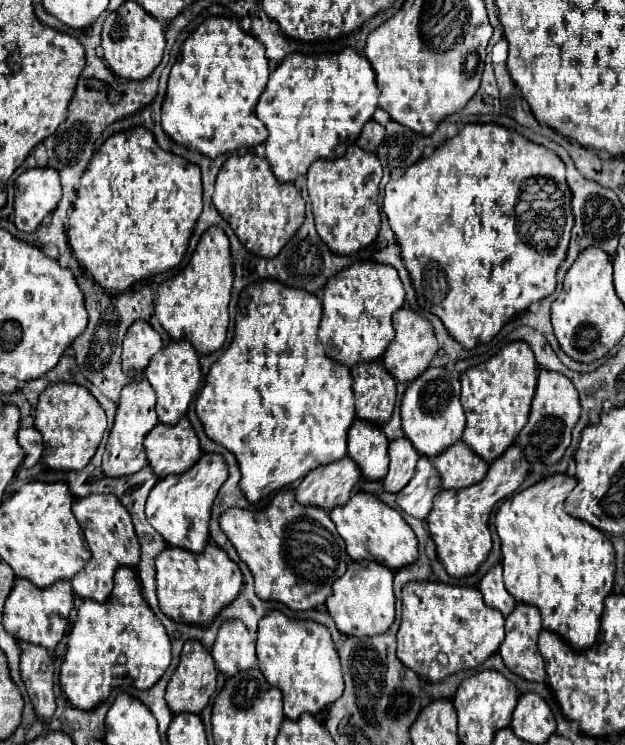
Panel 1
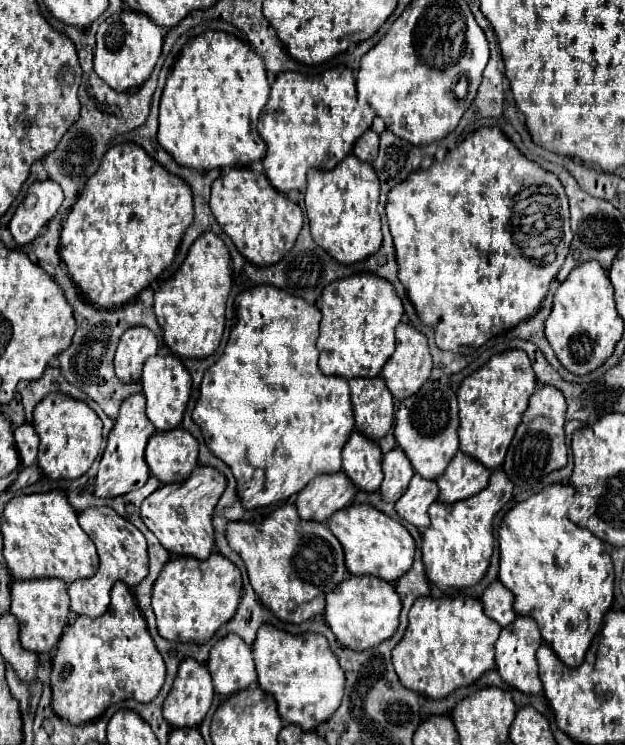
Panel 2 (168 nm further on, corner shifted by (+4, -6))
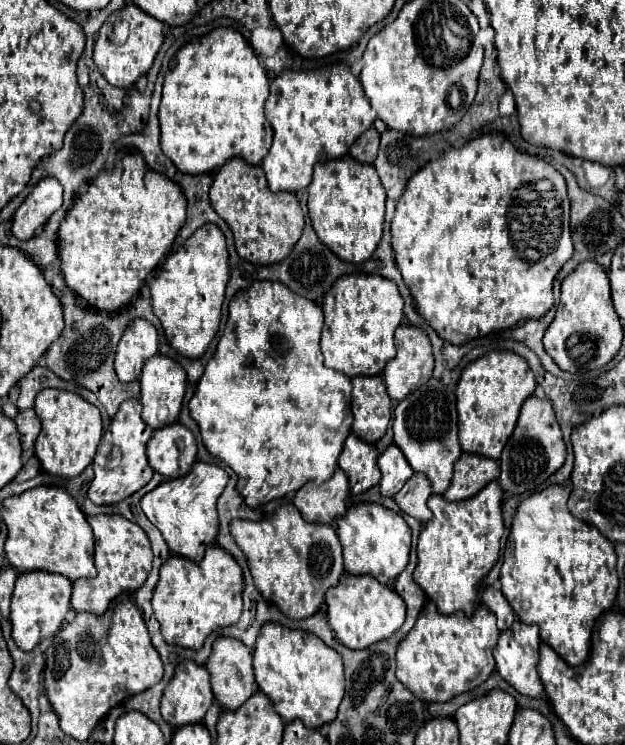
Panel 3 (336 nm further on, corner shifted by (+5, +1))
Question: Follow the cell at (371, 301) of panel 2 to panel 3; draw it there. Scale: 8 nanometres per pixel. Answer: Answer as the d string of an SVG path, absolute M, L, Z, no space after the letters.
M350 274L334 282L324 296L324 330L320 348L324 364L346 376L378 376L396 356L394 330L402 324L402 296L394 282L382 276Z

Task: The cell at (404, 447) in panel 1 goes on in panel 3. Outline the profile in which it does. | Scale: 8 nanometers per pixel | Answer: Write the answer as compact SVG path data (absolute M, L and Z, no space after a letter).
M390 444L380 454L378 466L382 472L382 480L380 480L380 494L382 496L394 496L414 474L406 456L394 444Z

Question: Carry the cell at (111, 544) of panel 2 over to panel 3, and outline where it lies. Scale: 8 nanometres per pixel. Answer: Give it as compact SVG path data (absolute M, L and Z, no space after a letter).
M88 516L88 524L94 532L94 566L98 576L94 580L76 580L72 584L72 608L76 612L102 616L118 594L134 592L146 580L152 568L152 548L142 528L122 516Z

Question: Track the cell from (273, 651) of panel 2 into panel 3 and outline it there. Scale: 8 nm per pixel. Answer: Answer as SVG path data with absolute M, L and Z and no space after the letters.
M264 624L254 644L254 676L258 688L274 702L276 712L286 720L300 718L308 728L330 724L344 696L344 664L334 648L304 630L290 630L282 624Z

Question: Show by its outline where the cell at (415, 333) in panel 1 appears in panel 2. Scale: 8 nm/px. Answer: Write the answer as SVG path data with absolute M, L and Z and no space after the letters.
M399 323L397 349L385 363L381 377L385 379L395 399L407 399L429 379L431 375L431 353L427 337L409 323Z

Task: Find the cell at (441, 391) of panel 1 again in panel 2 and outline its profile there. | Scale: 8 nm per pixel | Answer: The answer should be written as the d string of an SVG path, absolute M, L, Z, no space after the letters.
M427 381L415 395L401 401L397 411L395 439L399 447L409 457L415 473L425 479L437 479L453 455L459 451L457 439L459 413L457 413L457 397L455 391L441 381Z

